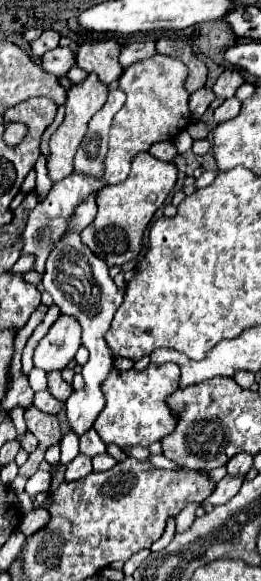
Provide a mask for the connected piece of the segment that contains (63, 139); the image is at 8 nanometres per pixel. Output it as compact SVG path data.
M89 75L83 83L73 85L67 91L67 101L65 101L65 119L59 125L59 129L51 135L49 141L49 159L47 159L47 169L49 169L49 179L53 183L69 177L73 173L73 157L77 153L79 143L83 141L83 135L87 131L87 123L89 119L103 107L103 103L107 101L107 85L101 83L95 75Z

